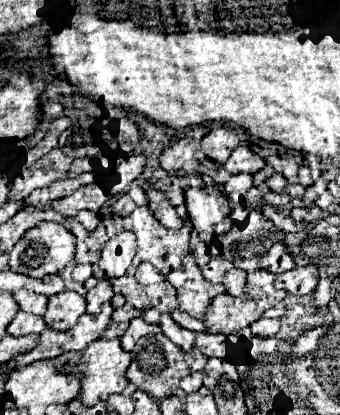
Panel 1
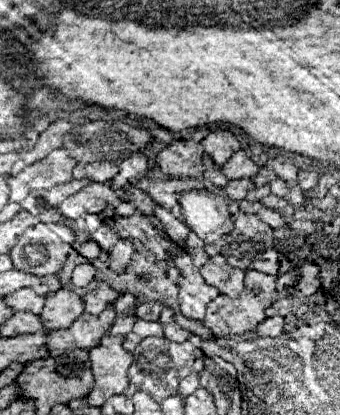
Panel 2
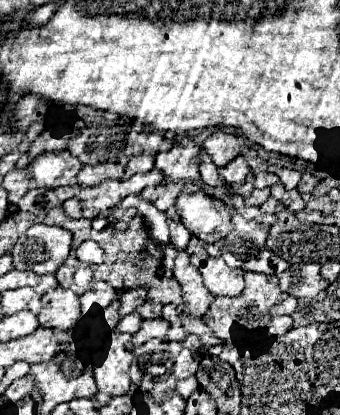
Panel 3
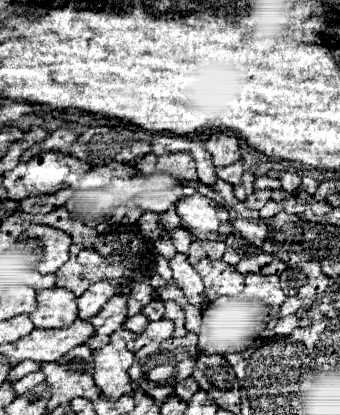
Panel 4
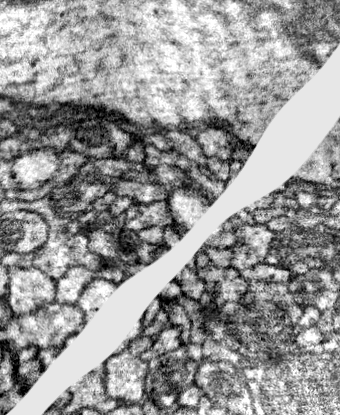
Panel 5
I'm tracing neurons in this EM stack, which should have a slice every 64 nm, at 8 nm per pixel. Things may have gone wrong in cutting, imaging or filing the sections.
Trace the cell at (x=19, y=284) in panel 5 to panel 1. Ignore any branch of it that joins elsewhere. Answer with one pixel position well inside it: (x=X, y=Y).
(x=64, y=310)

